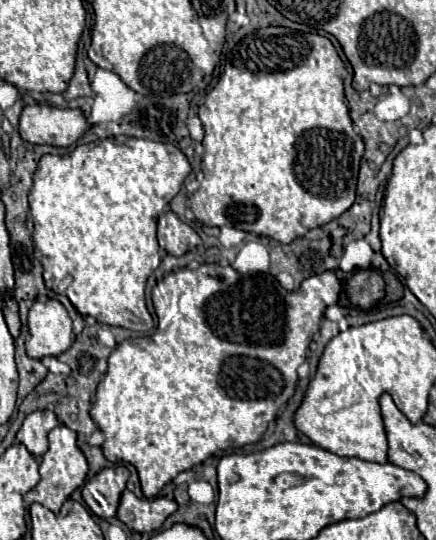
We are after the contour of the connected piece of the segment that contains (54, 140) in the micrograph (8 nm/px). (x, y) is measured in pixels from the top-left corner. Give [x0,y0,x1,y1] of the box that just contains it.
[20,105,90,147]

